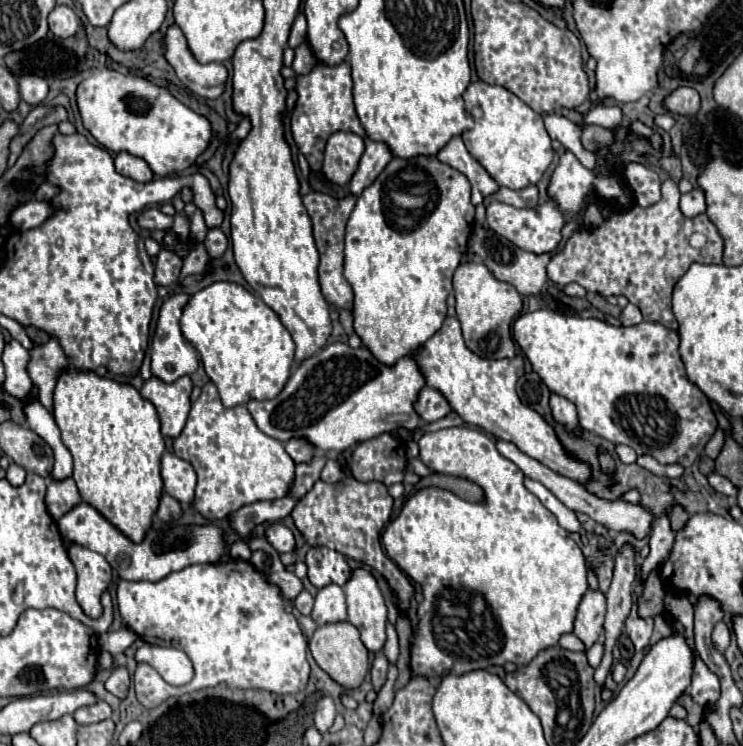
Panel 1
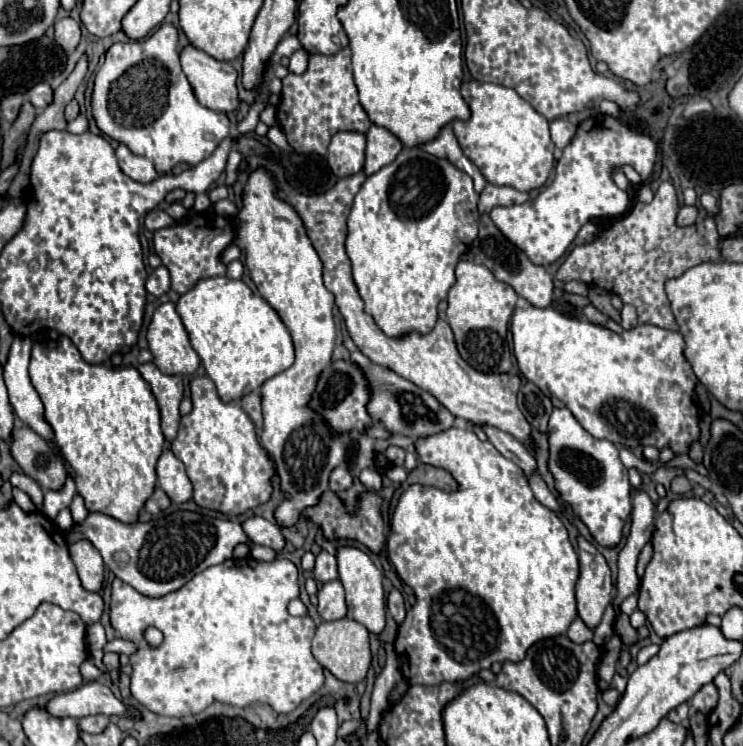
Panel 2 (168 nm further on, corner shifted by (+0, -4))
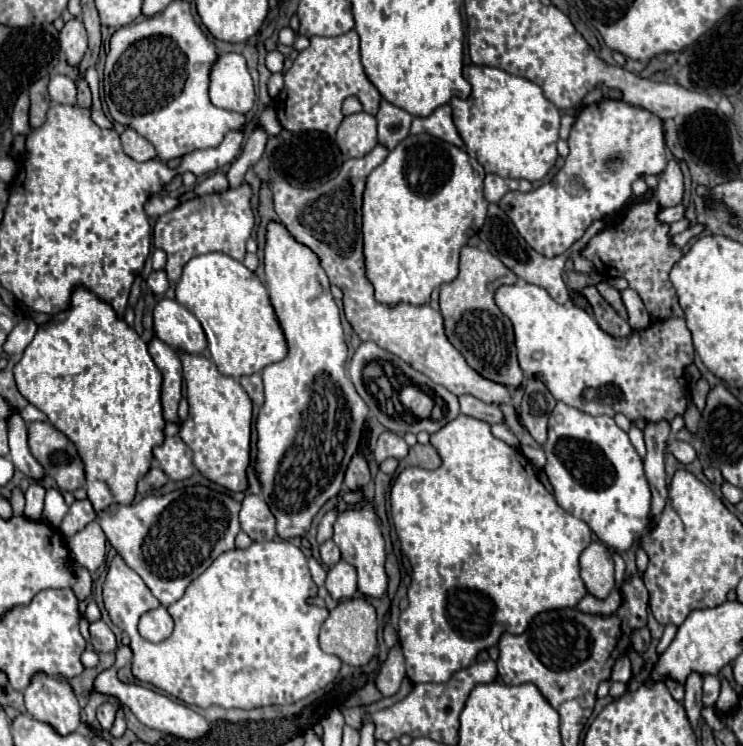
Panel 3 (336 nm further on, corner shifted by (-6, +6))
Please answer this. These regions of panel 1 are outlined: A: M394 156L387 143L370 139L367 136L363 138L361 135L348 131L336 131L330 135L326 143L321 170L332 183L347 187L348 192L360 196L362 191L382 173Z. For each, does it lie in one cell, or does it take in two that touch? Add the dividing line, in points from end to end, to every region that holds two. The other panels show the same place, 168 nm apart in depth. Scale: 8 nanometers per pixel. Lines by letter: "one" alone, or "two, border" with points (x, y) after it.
A: two, border (365, 138), (364, 150), (347, 187)

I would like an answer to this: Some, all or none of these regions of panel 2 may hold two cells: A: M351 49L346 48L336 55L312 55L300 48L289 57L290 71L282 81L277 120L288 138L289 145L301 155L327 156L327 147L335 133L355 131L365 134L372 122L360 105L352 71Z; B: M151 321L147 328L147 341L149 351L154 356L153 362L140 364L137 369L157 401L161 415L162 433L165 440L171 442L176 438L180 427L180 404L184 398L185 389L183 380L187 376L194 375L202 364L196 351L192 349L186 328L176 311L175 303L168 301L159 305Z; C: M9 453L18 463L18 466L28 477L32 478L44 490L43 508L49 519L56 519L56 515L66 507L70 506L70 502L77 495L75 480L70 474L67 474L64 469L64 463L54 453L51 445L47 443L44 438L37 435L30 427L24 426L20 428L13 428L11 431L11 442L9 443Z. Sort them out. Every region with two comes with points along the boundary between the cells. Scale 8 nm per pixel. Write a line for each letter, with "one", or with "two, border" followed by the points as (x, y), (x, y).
A: two, border (309, 54), (308, 64), (303, 72), (300, 74), (290, 72)
B: two, border (153, 361), (153, 364), (165, 374), (177, 374), (184, 377)
C: two, border (67, 474), (60, 488), (46, 489), (44, 491)

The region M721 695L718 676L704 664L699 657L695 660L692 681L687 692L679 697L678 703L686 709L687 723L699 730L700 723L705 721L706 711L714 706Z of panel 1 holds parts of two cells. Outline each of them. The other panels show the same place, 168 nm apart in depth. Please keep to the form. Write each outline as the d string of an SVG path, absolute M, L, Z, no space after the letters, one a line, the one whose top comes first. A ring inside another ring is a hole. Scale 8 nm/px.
M699 657L695 660L692 681L687 687L687 693L704 710L709 710L721 695L721 685L718 676L704 664Z
M685 692L685 695L682 695L682 697L679 697L678 703L686 709L687 723L695 730L699 730L700 723L705 721L706 710L704 710L702 706L698 706L687 692Z

